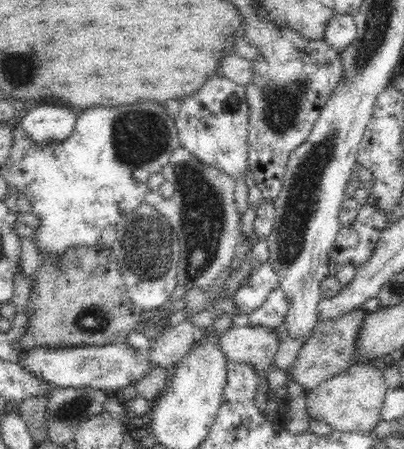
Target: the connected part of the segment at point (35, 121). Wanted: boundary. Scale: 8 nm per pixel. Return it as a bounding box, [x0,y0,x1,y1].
[18,104,76,146]

